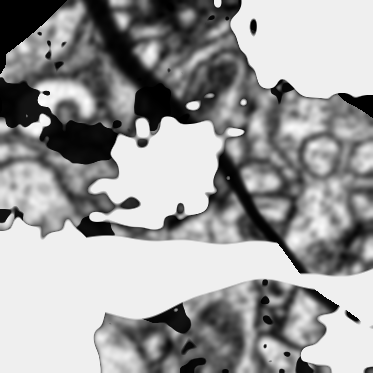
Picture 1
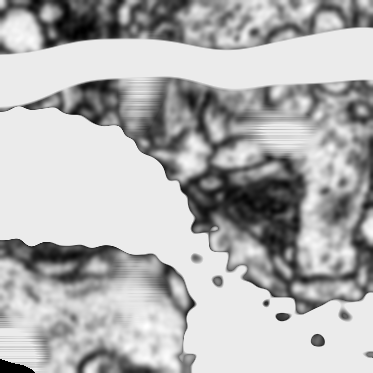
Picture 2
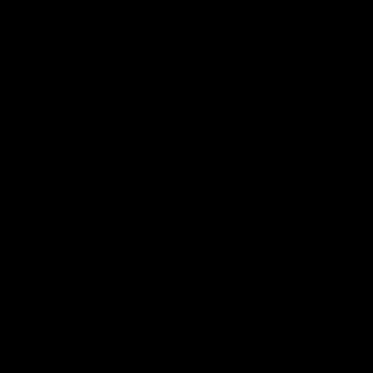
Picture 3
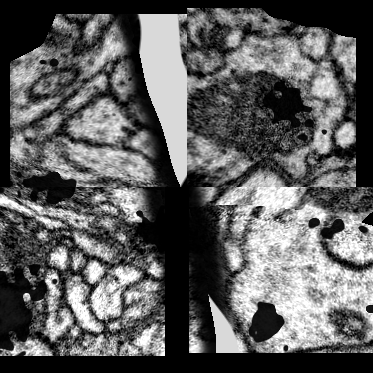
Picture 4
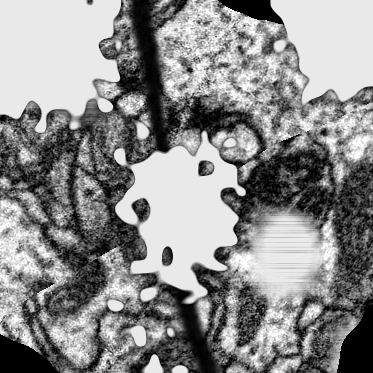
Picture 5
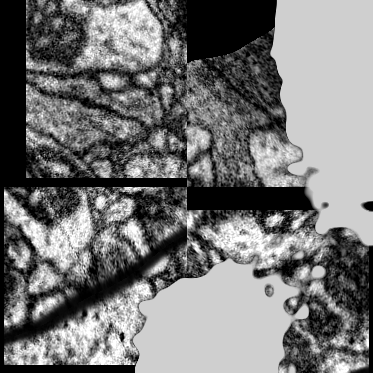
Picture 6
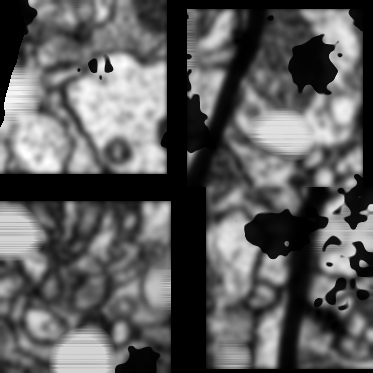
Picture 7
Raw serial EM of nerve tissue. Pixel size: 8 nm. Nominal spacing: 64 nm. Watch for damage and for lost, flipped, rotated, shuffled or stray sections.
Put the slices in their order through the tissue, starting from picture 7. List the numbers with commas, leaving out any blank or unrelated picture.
7, 4, 1, 2, 5, 6

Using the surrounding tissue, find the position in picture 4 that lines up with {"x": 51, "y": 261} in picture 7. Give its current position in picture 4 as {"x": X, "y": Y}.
{"x": 61, "y": 247}

